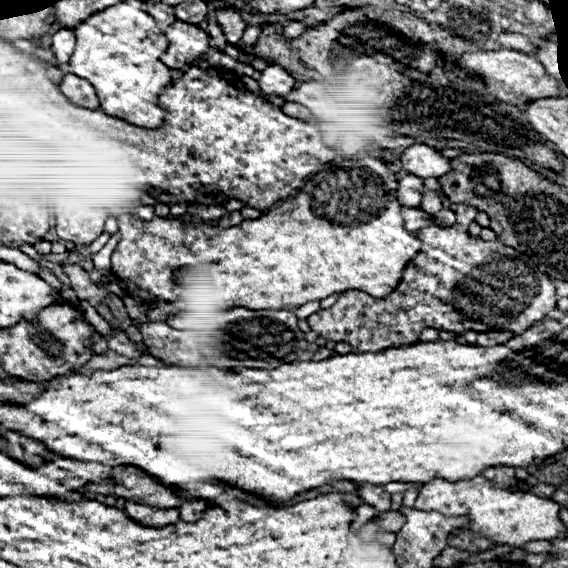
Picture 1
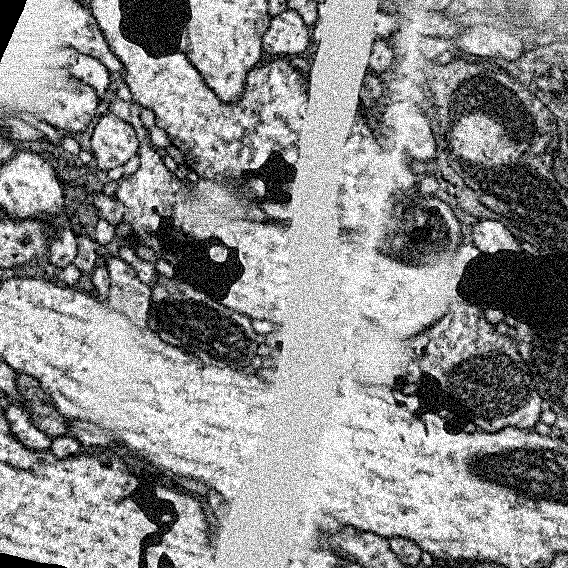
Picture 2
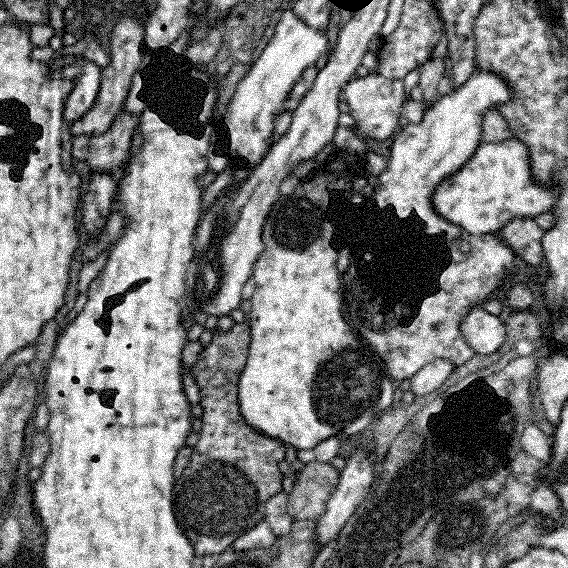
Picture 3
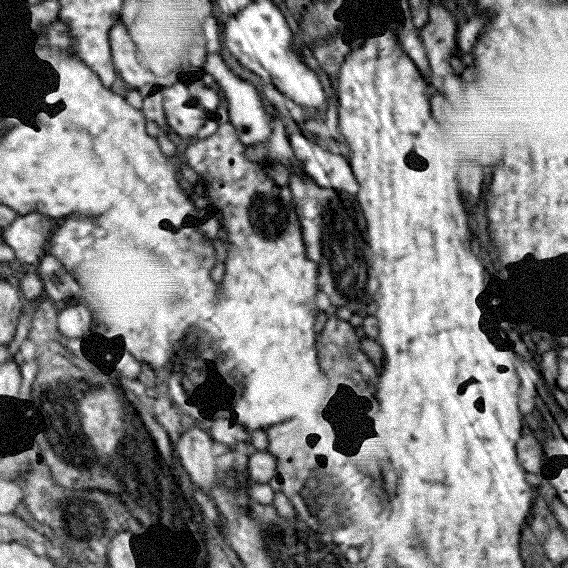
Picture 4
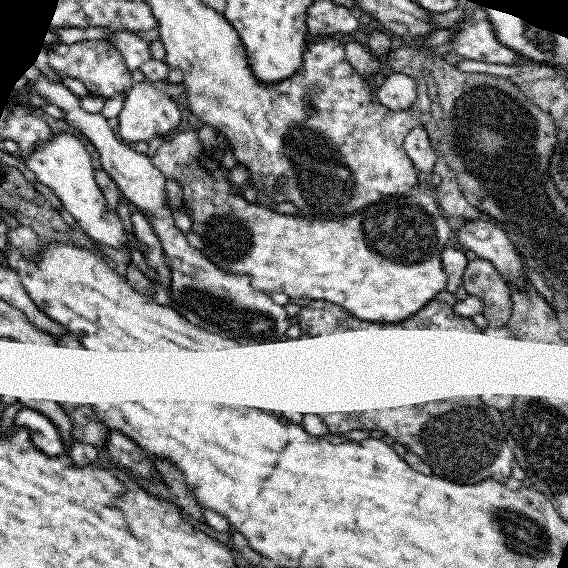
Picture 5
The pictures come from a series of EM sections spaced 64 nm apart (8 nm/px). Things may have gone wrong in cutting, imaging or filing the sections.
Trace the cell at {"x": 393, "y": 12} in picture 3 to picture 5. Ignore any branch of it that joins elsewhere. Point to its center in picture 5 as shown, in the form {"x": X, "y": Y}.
{"x": 75, "y": 85}

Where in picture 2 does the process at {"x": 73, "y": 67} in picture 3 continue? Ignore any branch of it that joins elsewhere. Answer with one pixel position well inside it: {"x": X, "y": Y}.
{"x": 27, "y": 433}

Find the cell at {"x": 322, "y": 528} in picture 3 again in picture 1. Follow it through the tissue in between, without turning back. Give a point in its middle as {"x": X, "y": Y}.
{"x": 424, "y": 160}

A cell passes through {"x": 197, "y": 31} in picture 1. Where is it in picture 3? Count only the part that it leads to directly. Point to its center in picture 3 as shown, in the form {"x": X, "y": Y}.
{"x": 524, "y": 236}

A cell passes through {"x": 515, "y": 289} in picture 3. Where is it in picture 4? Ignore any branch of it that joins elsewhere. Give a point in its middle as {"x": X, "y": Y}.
{"x": 30, "y": 287}

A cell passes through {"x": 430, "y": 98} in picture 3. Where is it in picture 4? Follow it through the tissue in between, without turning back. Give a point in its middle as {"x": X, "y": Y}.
{"x": 123, "y": 50}

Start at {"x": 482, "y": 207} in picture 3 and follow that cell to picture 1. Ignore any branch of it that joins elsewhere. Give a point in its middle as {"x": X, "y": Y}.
{"x": 119, "y": 49}

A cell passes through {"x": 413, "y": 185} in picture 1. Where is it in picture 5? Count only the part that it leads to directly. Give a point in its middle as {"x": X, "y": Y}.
{"x": 454, "y": 263}

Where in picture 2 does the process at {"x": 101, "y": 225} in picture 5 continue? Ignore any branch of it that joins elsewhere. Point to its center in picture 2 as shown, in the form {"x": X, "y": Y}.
{"x": 27, "y": 187}

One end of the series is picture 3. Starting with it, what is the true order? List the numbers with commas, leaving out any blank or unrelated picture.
3, 5, 4, 2, 1

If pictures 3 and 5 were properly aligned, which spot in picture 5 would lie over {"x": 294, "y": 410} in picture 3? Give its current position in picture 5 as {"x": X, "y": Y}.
{"x": 407, "y": 285}

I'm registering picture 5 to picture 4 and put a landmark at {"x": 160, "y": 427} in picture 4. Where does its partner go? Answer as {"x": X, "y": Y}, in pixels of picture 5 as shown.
{"x": 466, "y": 194}

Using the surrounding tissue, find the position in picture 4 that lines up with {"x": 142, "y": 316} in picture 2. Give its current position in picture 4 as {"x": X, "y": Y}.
{"x": 343, "y": 186}

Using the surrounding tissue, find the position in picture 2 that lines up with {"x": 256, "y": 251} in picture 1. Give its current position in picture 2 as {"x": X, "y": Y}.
{"x": 244, "y": 248}

